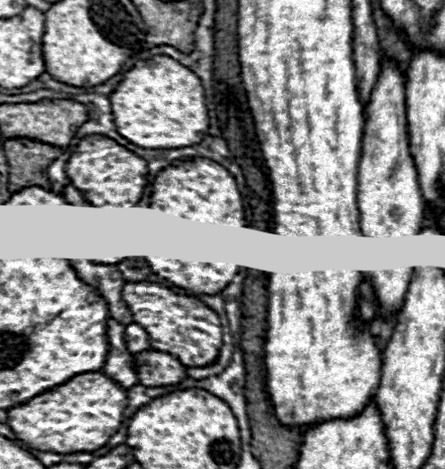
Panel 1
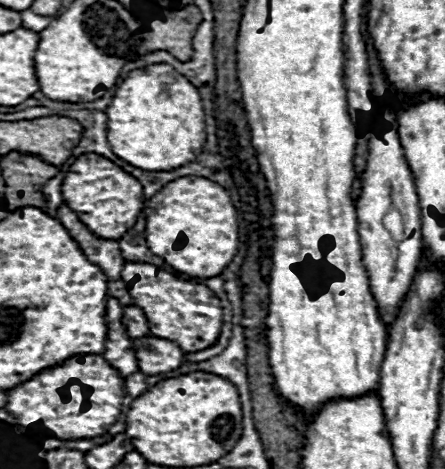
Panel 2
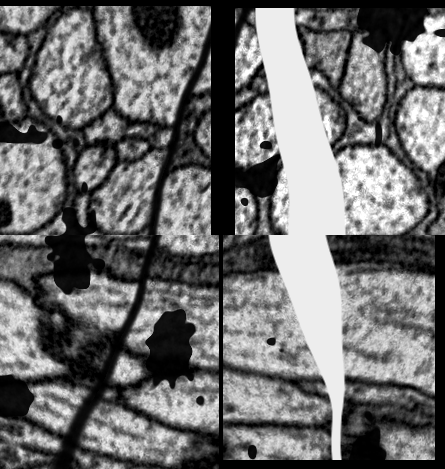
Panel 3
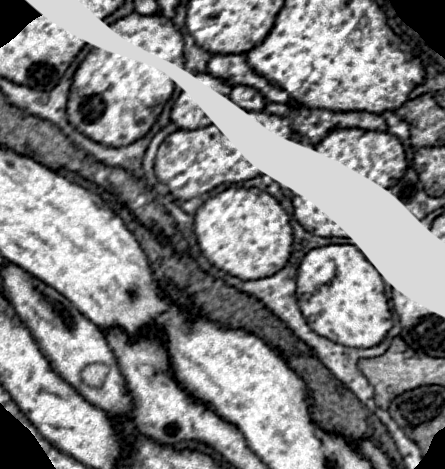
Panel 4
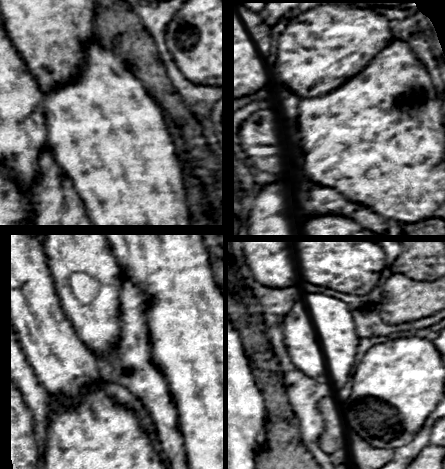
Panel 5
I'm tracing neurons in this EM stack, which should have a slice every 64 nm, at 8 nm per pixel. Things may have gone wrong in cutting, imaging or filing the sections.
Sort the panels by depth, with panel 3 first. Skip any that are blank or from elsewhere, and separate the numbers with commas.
3, 1, 2, 5, 4

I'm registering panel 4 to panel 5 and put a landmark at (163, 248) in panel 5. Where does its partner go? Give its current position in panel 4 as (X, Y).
(140, 310)

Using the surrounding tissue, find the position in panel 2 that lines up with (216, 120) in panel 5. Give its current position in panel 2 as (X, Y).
(222, 335)

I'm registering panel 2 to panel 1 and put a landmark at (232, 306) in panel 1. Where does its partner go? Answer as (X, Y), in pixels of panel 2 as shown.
(234, 287)

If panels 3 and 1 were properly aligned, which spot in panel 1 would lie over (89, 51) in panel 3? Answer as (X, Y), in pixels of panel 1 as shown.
(51, 406)

